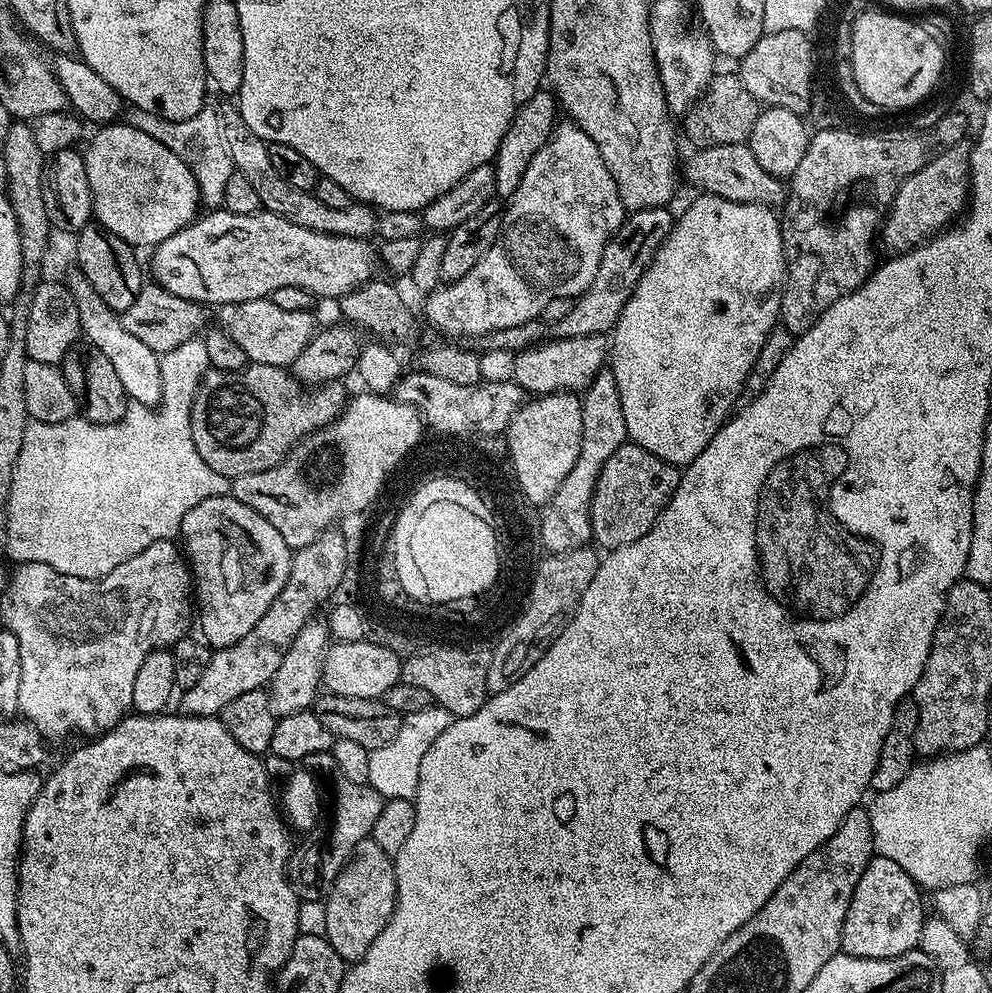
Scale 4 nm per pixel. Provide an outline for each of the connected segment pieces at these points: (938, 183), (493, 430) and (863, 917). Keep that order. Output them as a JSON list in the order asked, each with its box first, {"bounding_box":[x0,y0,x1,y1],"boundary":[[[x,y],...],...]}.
[{"bounding_box":[882,143,970,254],"boundary":[[[967,143],[956,144],[952,148],[946,148],[943,152],[939,152],[928,160],[926,166],[922,166],[922,170],[905,176],[901,180],[900,188],[897,190],[896,196],[893,198],[882,220],[882,236],[884,232],[884,244],[889,248],[889,253],[899,254],[909,252],[911,248],[917,248],[925,240],[945,231],[953,223],[952,216],[957,215],[956,217],[959,217],[965,211],[970,199],[969,151],[970,148]]]},{"bounding_box":[394,370,526,438],"boundary":[[[419,370],[405,371],[394,389],[395,399],[414,406],[424,422],[435,429],[448,429],[456,438],[482,436],[489,438],[507,433],[510,418],[524,405],[526,393],[513,379],[506,382],[481,382],[474,386],[458,386],[458,382],[446,382],[446,378],[434,378],[434,374]]]},{"bounding_box":[840,855,926,960],"boundary":[[[873,855],[866,870],[862,870],[862,878],[858,878],[858,886],[854,886],[852,901],[846,910],[840,939],[843,955],[885,960],[917,951],[926,919],[924,900],[920,895],[920,885],[912,881],[898,862]]]}]

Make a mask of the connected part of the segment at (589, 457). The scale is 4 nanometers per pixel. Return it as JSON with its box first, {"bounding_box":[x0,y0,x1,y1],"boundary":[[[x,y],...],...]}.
{"bounding_box":[538,370,627,553],"boundary":[[[601,370],[582,392],[582,450],[578,450],[578,458],[570,474],[566,474],[562,486],[554,490],[554,498],[550,498],[539,513],[538,540],[552,545],[552,553],[582,548],[592,540],[590,506],[598,474],[602,466],[606,466],[606,458],[610,458],[610,454],[614,454],[614,450],[621,448],[627,440],[626,418],[622,418],[618,382],[614,382],[611,370]]]}

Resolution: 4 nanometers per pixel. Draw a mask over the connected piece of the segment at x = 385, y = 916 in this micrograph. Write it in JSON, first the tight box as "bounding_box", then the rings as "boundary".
{"bounding_box":[326,839,398,962],"boundary":[[[366,839],[356,848],[351,860],[340,870],[340,875],[331,881],[332,893],[326,896],[326,936],[330,946],[346,962],[362,959],[366,950],[386,926],[396,909],[396,882],[398,873],[393,857],[378,846],[378,842]]]}

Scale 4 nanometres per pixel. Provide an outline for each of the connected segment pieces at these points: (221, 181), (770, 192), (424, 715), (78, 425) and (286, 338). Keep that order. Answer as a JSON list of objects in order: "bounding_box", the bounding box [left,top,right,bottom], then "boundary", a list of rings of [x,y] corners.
[{"bounding_box":[122,106,235,208],"boundary":[[[130,106],[125,109],[122,118],[126,124],[146,132],[158,142],[166,145],[180,160],[185,162],[199,184],[201,203],[208,208],[218,208],[223,205],[227,179],[235,172],[235,168],[230,158],[222,124],[219,124],[220,118],[211,108],[206,106],[194,118],[174,120],[164,119],[161,115],[153,114],[148,110]]]},{"bounding_box":[682,143,786,206],"boundary":[[[747,143],[742,144],[723,144],[722,146],[710,146],[709,148],[697,147],[695,149],[696,153],[689,158],[688,161],[683,161],[682,164],[682,176],[689,180],[696,188],[701,188],[700,192],[711,196],[719,196],[722,200],[733,200],[734,202],[746,202],[747,204],[766,204],[769,206],[780,206],[785,203],[786,200],[786,184],[781,177],[775,176],[774,174],[769,174],[766,170],[762,170],[762,166],[758,163],[758,158],[754,158],[754,154],[748,149]]]},{"bounding_box":[368,704,453,801],"boundary":[[[431,704],[426,710],[417,710],[415,714],[406,714],[400,721],[398,734],[386,746],[373,748],[369,751],[370,778],[368,784],[385,800],[394,798],[406,798],[415,801],[418,790],[418,770],[422,770],[422,758],[426,758],[426,750],[434,746],[434,738],[446,730],[453,721],[450,710],[446,710],[441,704]]]},{"bounding_box":[6,337,229,580],"boundary":[[[196,337],[161,355],[160,369],[163,372],[163,382],[162,398],[158,406],[129,403],[128,407],[124,409],[124,413],[120,415],[120,419],[113,420],[110,424],[92,424],[80,414],[71,416],[66,422],[58,422],[57,424],[47,424],[37,420],[29,422],[22,438],[22,450],[18,450],[18,462],[14,466],[14,474],[8,491],[8,543],[6,551],[8,551],[12,562],[21,564],[40,562],[62,574],[70,574],[74,578],[100,580],[106,574],[110,574],[110,570],[122,566],[122,562],[134,558],[134,554],[142,554],[142,550],[146,550],[146,546],[159,540],[172,540],[179,537],[182,518],[186,518],[186,514],[190,510],[194,510],[194,506],[198,506],[198,502],[206,502],[206,498],[211,496],[229,495],[229,477],[210,470],[210,466],[206,466],[206,462],[202,462],[202,454],[198,454],[198,450],[194,446],[192,427],[190,426],[193,400],[196,397],[197,388],[201,378],[210,367],[209,355],[204,341],[201,337]]]},{"bounding_box":[228,297,316,367],"boundary":[[[269,297],[244,302],[237,305],[231,312],[233,314],[230,325],[228,325],[228,331],[234,338],[234,342],[237,342],[242,350],[246,351],[248,360],[255,364],[289,367],[316,332],[316,325],[314,326],[313,313],[311,311],[288,311],[279,309]]]}]

